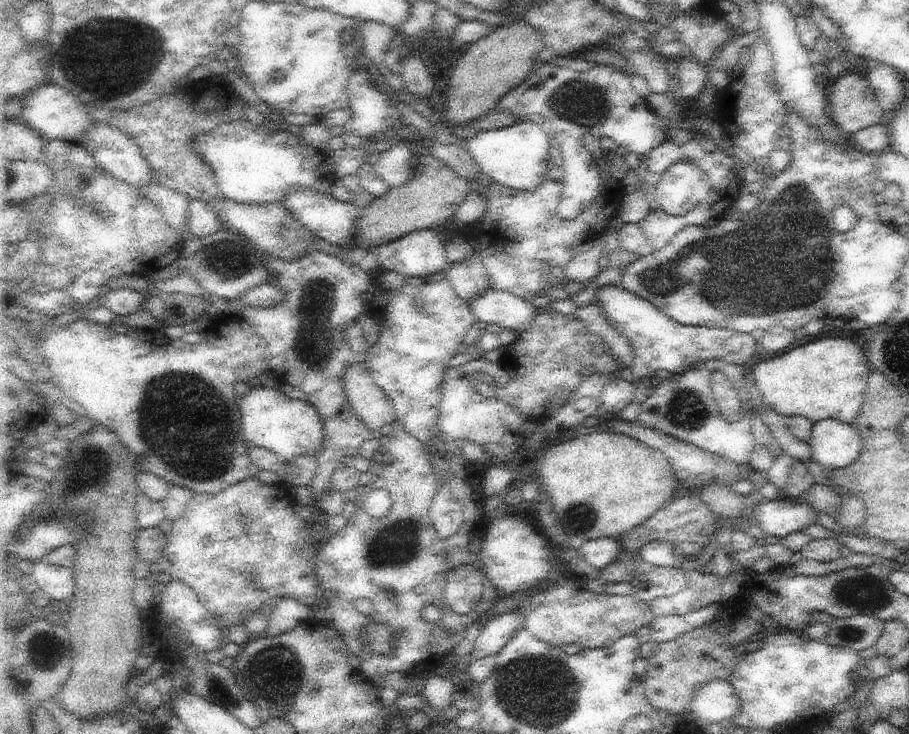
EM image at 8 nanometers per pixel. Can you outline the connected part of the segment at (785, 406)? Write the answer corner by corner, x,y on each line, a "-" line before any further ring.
828,336
800,345
756,364
753,374
760,396
781,415
800,415
812,422
836,419
853,424
862,410
870,368
854,338

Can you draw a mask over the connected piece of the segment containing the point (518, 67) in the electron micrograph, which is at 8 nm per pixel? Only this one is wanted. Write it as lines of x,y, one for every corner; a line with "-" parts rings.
524,19
494,27
488,36
471,44
456,67
450,70
445,123
453,129
460,128
494,109
508,92
530,76
536,62
543,62
539,53
544,47
542,33

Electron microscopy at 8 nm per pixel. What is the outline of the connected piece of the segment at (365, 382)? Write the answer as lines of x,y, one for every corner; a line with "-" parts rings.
367,361
353,362
343,376
348,402
360,420
377,434
385,424
397,420
394,405
369,371

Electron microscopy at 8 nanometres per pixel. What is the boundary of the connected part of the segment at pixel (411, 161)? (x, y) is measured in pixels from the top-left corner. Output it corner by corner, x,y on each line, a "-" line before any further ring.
406,142
394,145
373,164
375,173
383,178
391,188
398,188
413,179
417,157
411,151
413,147

